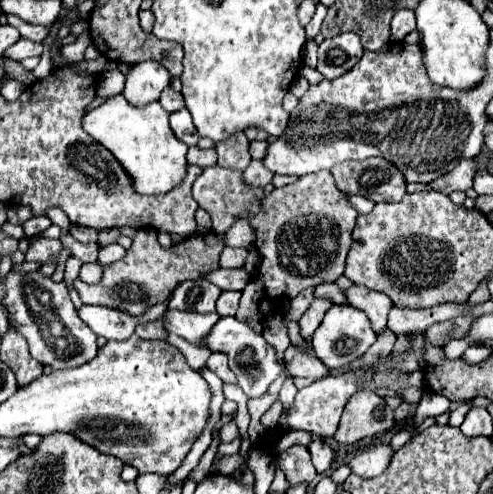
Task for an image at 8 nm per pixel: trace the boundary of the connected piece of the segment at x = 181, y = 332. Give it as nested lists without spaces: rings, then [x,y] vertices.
[[[168,310],[164,326],[172,334],[182,336],[194,346],[204,348],[204,338],[210,334],[214,324],[220,320],[216,312],[212,314],[192,314],[192,312],[180,312],[180,310]]]

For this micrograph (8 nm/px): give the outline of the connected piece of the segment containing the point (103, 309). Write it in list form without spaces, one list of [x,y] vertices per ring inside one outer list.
[[[168,302],[152,306],[144,316],[128,316],[108,306],[86,306],[84,304],[78,310],[78,316],[86,322],[86,326],[96,336],[102,336],[106,340],[126,340],[134,334],[136,324],[146,324],[146,322],[156,320],[158,316],[164,314],[166,308],[168,308]]]

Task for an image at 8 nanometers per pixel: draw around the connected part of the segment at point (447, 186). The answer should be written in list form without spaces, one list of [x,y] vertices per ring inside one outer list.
[[[460,162],[452,172],[428,182],[428,190],[438,190],[442,194],[450,194],[454,190],[468,190],[472,188],[472,174],[476,174],[476,162]]]

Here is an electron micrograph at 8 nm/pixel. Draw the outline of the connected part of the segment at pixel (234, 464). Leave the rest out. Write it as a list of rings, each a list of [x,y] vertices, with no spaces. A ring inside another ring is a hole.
[[[232,454],[232,456],[222,456],[222,458],[214,458],[212,470],[220,472],[220,474],[232,474],[238,466],[244,464],[244,458],[240,454]]]

